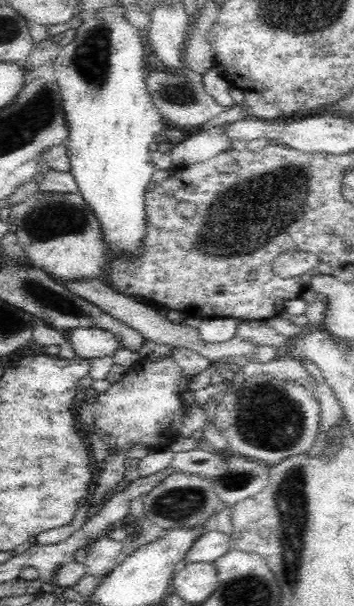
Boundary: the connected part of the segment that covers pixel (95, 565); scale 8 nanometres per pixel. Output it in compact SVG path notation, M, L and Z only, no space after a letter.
M105 534L91 541L86 549L86 573L104 578L116 566L114 558L120 554L122 542L112 540Z

